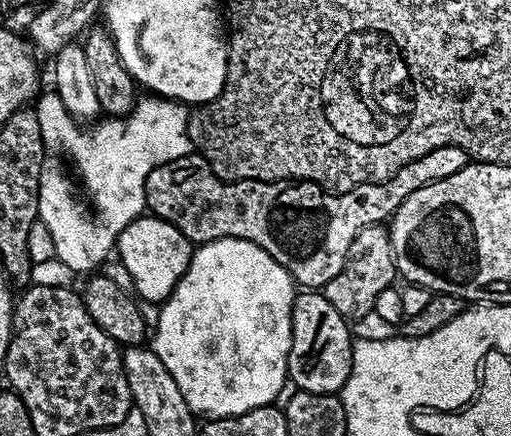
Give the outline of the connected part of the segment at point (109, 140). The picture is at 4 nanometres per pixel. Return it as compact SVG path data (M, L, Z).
M49 89L43 95L35 103L39 129L43 129L43 141L50 148L58 147L73 158L73 163L81 174L81 183L97 210L98 219L92 223L85 216L68 181L52 169L41 172L37 217L43 225L47 225L47 229L51 229L56 262L73 271L93 273L108 255L114 254L117 239L123 229L127 229L131 221L146 214L145 182L151 169L190 154L190 112L186 104L176 103L173 99L138 98L128 115L102 118L94 126L98 126L94 131L84 131L81 128L84 126L69 115L56 90Z

